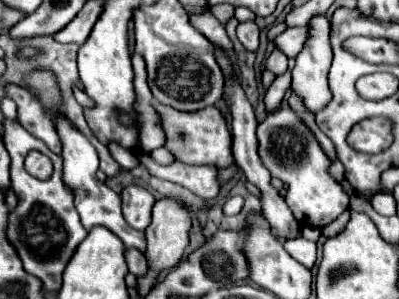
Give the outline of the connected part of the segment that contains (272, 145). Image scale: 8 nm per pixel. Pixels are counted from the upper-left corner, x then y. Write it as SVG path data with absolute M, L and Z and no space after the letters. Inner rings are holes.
M280 107L280 109L268 113L268 117L258 125L258 155L264 163L264 167L270 171L270 175L278 177L286 185L286 203L302 225L322 229L328 223L332 223L342 211L348 209L350 197L344 193L342 185L328 173L332 159L322 151L314 133L302 123L302 119L298 117L298 113L292 107Z

